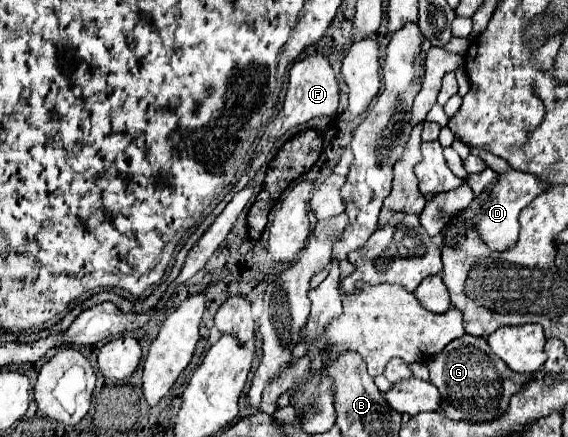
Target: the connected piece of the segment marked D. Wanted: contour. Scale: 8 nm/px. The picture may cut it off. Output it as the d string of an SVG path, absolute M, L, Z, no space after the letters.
M510 169L508 173L500 173L500 183L496 187L484 189L484 193L480 193L474 199L474 203L458 215L458 221L476 225L478 233L480 233L480 239L486 241L488 247L492 247L492 249L508 249L518 239L518 229L520 229L518 215L520 215L520 211L530 201L534 201L538 195L542 195L544 191L548 191L548 187L550 185L546 181L538 179L536 175Z

